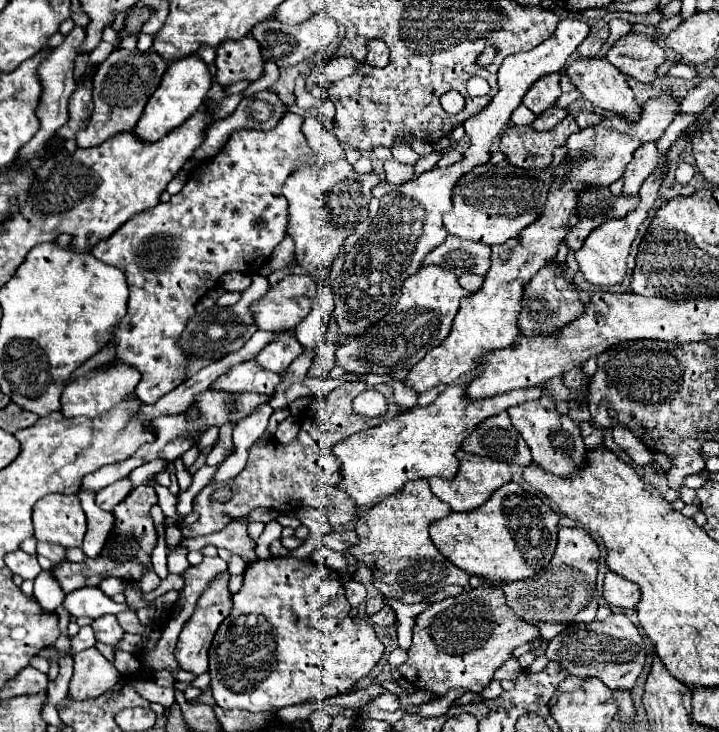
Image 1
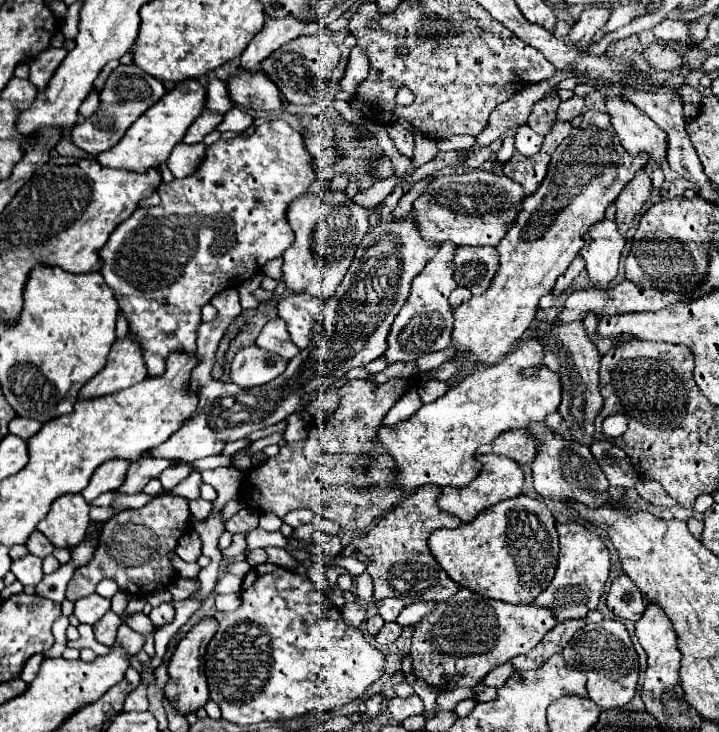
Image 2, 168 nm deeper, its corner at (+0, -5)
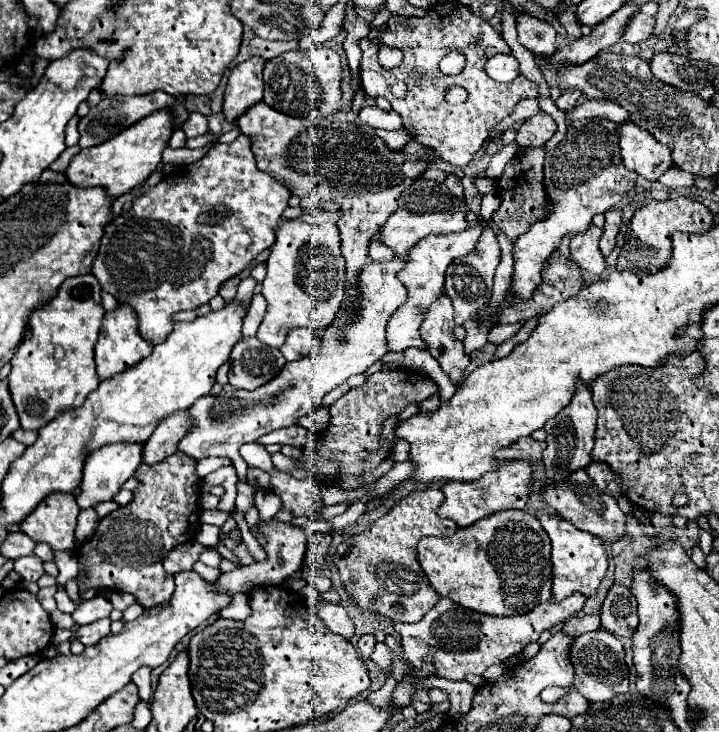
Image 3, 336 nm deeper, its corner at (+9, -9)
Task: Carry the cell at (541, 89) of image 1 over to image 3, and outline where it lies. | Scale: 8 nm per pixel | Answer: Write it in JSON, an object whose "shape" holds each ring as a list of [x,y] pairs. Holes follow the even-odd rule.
{"shape":[[[539,112],[537,116],[523,122],[523,126],[517,132],[517,142],[523,148],[535,148],[543,146],[557,130],[557,124],[551,116]]]}

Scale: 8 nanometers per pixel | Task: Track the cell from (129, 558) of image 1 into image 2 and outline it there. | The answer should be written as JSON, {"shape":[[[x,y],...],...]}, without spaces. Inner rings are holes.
{"shape":[[[170,494],[152,498],[140,510],[118,512],[114,518],[104,522],[94,558],[86,566],[78,566],[74,570],[74,576],[68,582],[66,598],[74,602],[90,596],[104,578],[112,578],[128,596],[146,596],[154,590],[166,588],[174,580],[174,570],[166,554],[174,550],[178,538],[190,530],[188,514],[188,500]]]}

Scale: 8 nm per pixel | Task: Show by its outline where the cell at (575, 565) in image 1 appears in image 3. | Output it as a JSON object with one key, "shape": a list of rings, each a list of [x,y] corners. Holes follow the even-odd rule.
{"shape":[[[545,508],[537,510],[537,518],[543,526],[543,530],[551,538],[551,554],[553,554],[553,602],[559,602],[567,598],[573,592],[581,592],[585,596],[593,596],[597,586],[601,584],[605,572],[607,572],[607,554],[605,546],[599,538],[581,532],[569,524],[569,520],[561,518],[555,512],[547,512]]]}

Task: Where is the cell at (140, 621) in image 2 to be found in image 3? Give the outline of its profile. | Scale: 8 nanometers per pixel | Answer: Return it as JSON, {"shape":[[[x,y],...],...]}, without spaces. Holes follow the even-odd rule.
{"shape":[[[139,668],[135,674],[133,674],[133,682],[137,684],[139,688],[139,696],[145,704],[151,702],[151,668]]]}

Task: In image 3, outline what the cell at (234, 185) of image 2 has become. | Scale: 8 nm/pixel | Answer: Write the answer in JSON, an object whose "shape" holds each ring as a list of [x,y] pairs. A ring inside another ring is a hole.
{"shape":[[[241,134],[231,144],[215,144],[199,162],[179,166],[175,174],[167,174],[159,184],[135,196],[131,210],[121,212],[121,216],[105,228],[91,272],[103,290],[135,308],[141,334],[151,344],[159,344],[173,330],[171,316],[175,312],[207,304],[217,296],[225,280],[237,276],[257,254],[275,244],[275,228],[287,208],[289,196],[289,188],[257,168],[251,140]]]}

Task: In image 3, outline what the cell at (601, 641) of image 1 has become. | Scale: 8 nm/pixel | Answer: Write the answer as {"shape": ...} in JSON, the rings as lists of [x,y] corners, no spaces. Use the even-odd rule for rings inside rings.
{"shape":[[[607,630],[585,632],[575,638],[571,646],[571,662],[575,668],[575,688],[589,702],[607,702],[615,694],[625,694],[629,690],[629,674],[625,666],[625,650],[617,636]]]}

